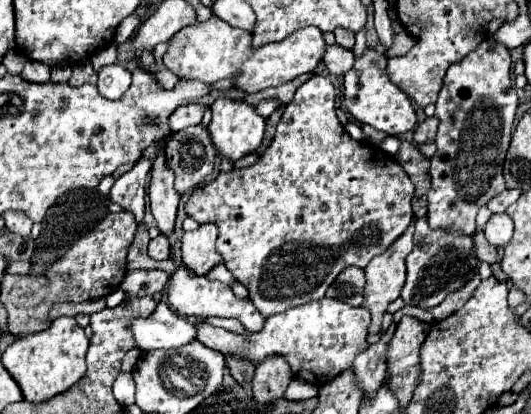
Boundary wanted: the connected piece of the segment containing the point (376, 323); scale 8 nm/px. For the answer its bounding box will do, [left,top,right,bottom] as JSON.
[364,222,414,334]

